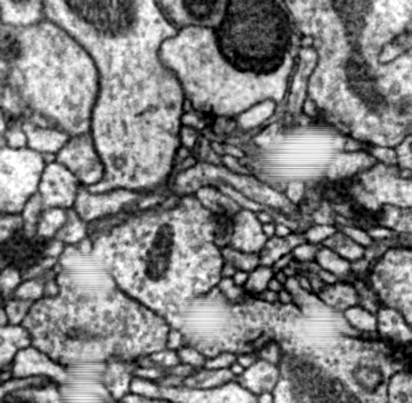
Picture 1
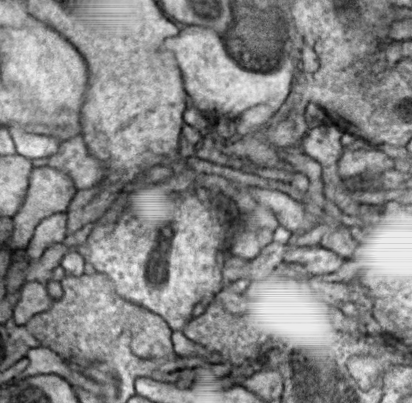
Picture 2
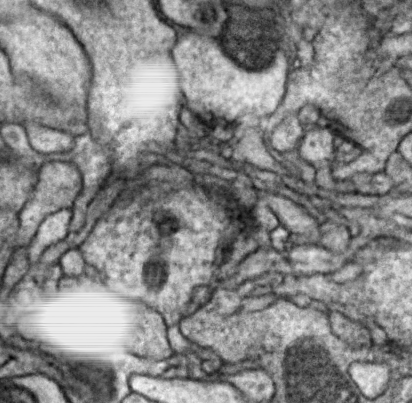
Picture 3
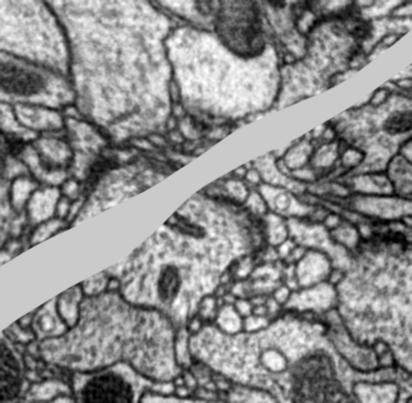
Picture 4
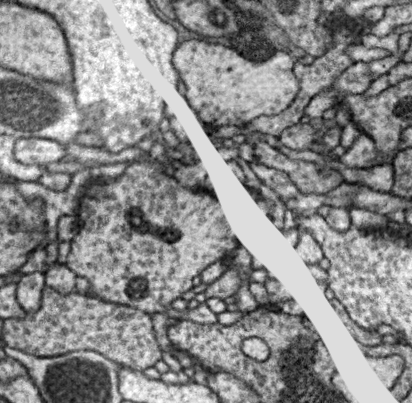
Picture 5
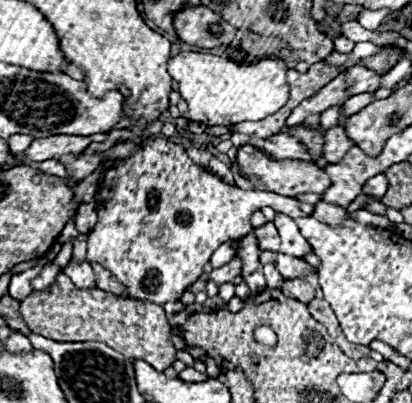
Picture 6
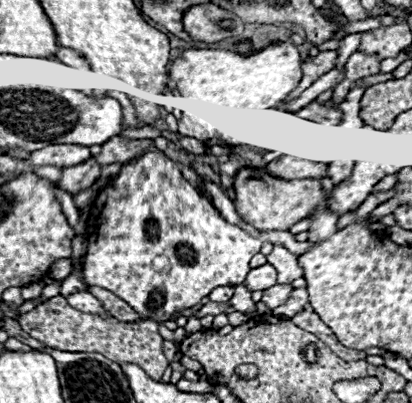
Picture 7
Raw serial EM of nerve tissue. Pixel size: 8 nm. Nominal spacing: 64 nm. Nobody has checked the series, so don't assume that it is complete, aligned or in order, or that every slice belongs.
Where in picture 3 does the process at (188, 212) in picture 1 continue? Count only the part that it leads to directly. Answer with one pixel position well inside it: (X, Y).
(158, 247)

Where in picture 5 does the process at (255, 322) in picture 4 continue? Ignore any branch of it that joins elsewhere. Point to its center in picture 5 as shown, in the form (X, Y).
(225, 319)

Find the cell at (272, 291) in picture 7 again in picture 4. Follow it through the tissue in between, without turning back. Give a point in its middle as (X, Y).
(317, 298)

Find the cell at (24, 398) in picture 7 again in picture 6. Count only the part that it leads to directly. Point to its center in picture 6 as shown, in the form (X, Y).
(24, 384)

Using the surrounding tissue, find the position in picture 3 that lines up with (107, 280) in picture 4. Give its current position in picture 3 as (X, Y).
(86, 267)

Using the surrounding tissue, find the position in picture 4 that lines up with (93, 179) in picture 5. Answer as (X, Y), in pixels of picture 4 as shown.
(98, 155)

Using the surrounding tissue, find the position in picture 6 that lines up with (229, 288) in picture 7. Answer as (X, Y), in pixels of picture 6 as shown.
(229, 251)

